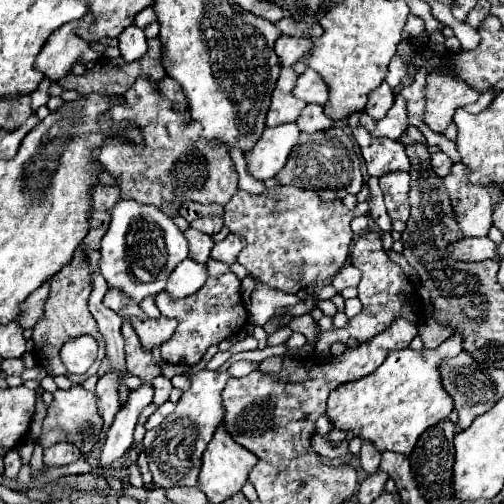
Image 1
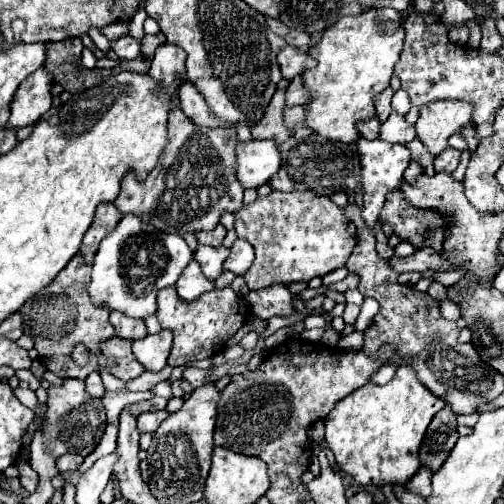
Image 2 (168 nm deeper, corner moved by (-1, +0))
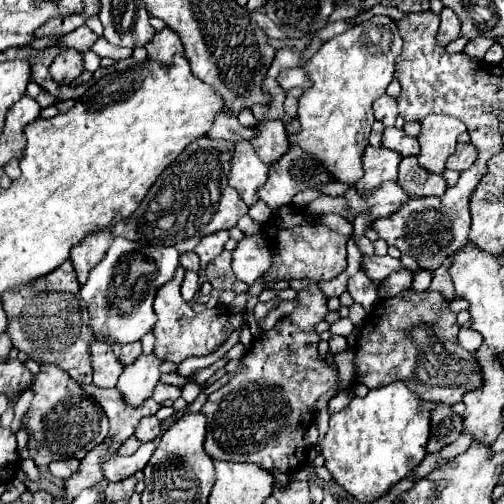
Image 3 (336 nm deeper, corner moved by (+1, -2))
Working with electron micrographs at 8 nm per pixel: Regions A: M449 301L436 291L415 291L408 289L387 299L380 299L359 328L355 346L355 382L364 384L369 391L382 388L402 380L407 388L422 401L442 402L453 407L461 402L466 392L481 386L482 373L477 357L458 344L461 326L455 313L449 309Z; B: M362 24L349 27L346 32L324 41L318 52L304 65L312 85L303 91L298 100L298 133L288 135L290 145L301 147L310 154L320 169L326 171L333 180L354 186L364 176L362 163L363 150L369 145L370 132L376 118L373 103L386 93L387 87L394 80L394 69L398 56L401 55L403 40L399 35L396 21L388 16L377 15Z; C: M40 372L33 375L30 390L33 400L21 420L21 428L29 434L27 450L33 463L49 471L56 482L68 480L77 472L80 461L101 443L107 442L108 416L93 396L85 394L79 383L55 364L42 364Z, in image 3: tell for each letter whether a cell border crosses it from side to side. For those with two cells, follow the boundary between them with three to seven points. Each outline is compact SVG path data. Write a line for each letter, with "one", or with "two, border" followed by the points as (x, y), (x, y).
A: one
B: one
C: two, border (79, 461), (70, 456), (52, 461), (46, 469)

